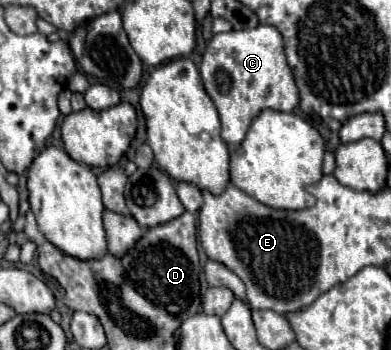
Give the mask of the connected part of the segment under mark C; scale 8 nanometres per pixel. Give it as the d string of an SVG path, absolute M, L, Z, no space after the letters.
M273 25L213 35L203 53L201 79L219 111L221 139L225 143L239 145L253 117L265 107L289 113L299 105L299 91L283 53L283 39Z

